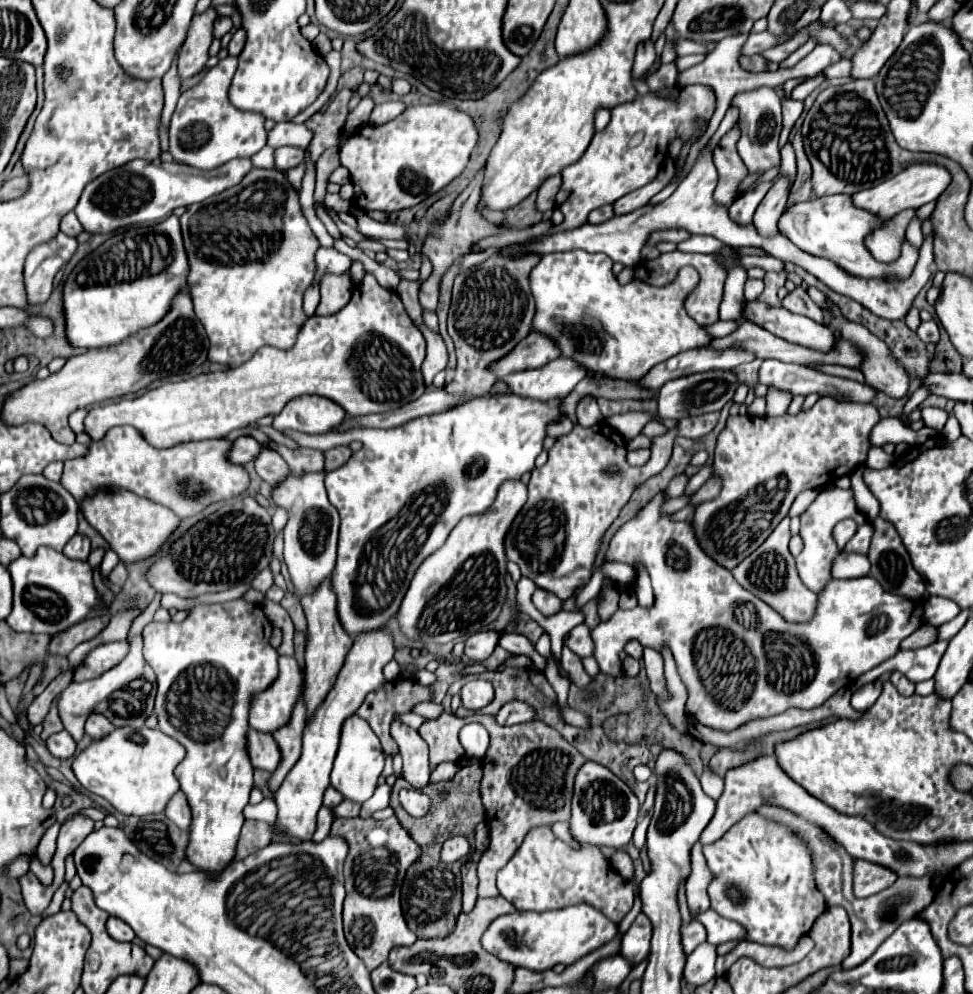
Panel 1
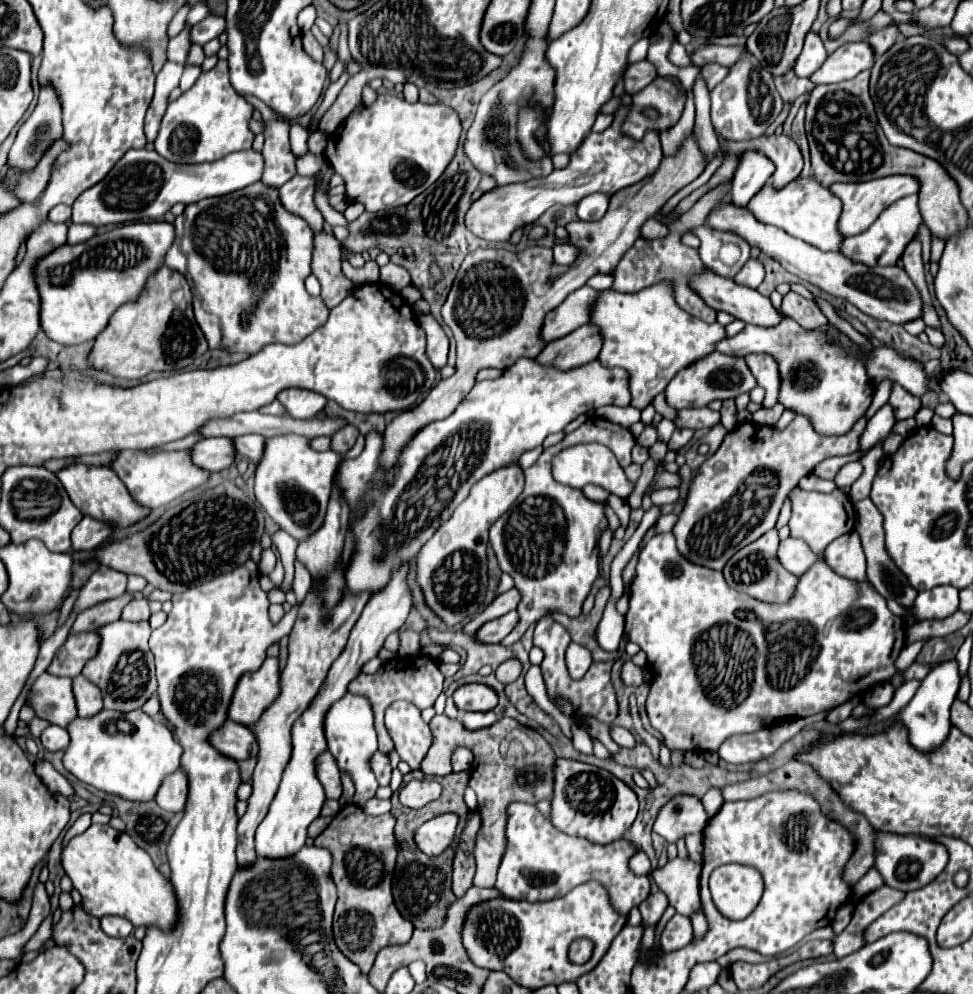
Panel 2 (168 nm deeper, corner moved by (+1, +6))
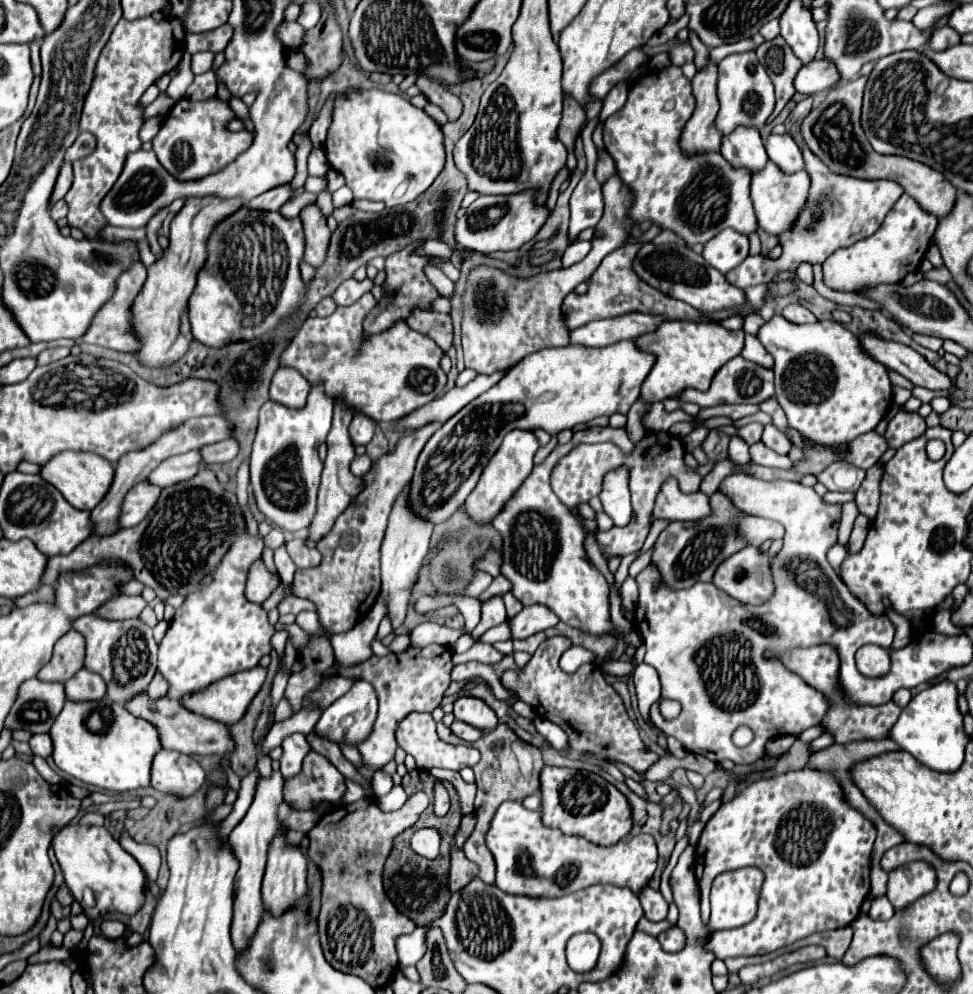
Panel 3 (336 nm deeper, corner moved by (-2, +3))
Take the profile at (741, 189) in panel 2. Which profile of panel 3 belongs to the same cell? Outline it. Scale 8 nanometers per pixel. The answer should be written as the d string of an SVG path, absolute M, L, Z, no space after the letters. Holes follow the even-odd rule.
M737 128L733 134L723 136L721 154L733 168L745 168L751 174L763 170L769 160L757 128Z

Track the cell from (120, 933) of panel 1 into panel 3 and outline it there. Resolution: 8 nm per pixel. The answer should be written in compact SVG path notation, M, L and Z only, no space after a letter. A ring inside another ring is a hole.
M107 920L101 924L101 932L107 938L121 938L125 934L125 930L127 930L127 926L119 920Z

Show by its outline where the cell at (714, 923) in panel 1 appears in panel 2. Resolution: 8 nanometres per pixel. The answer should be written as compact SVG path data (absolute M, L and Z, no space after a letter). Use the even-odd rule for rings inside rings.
M690 857L670 859L662 869L656 869L652 877L678 913L692 915L692 911L702 909L698 891L700 865L694 859Z

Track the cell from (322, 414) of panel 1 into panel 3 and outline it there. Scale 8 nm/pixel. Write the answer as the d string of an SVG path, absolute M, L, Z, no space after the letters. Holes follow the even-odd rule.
M279 368L271 382L271 400L289 408L303 408L307 404L311 386L293 368Z

